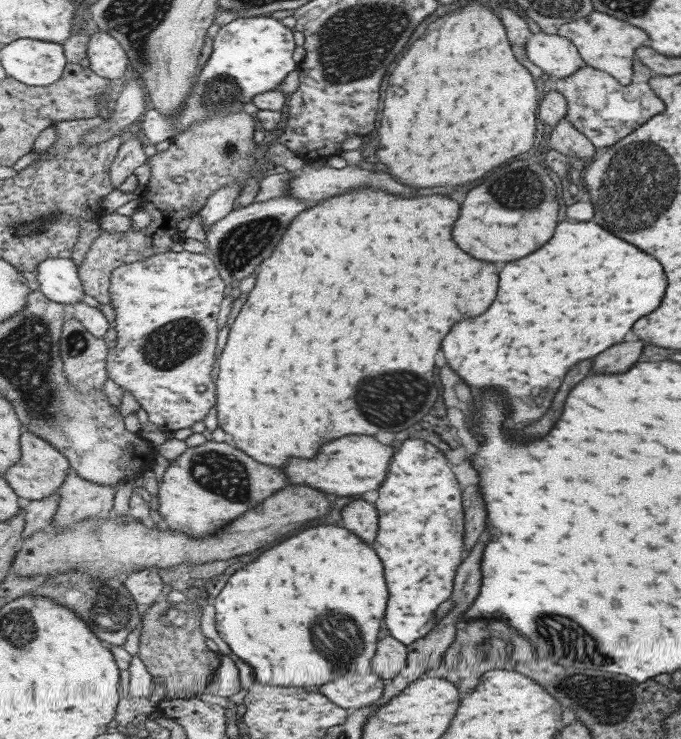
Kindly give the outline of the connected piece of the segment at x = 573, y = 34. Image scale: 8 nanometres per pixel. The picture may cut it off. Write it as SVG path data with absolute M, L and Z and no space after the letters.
M593 10L585 18L559 26L558 34L573 41L577 46L586 65L610 74L617 82L623 86L630 84L633 80L633 62L636 54L635 50L641 46L649 47L650 40L645 36L645 32L637 30L635 26L615 20L609 14Z

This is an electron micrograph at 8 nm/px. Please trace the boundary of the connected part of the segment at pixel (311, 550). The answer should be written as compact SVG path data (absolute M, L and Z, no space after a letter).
M319 526L313 530L307 530L295 538L289 538L287 542L267 550L259 560L247 564L243 570L235 572L229 580L229 584L223 588L223 592L217 596L215 600L215 622L220 638L223 638L233 654L241 661L247 663L252 669L254 685L251 694L259 692L259 688L267 686L275 687L305 687L317 686L318 688L327 685L329 682L338 680L341 676L350 672L370 674L373 672L374 656L378 654L379 636L381 636L381 626L387 612L387 602L389 602L389 590L387 590L387 582L385 582L385 568L381 558L377 556L377 552L363 542L361 538L357 538L353 532L349 532L347 528L339 528L339 526Z

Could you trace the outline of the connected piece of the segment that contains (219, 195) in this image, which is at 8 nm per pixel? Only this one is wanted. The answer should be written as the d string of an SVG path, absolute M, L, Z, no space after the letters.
M232 183L217 190L217 193L206 203L199 213L205 234L209 233L212 230L211 226L215 226L221 218L225 218L233 212L240 191L241 186L238 183Z

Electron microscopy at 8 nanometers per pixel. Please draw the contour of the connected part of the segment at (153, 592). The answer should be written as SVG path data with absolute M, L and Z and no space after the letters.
M141 569L124 577L125 586L139 604L158 602L165 590L165 582L157 569Z

